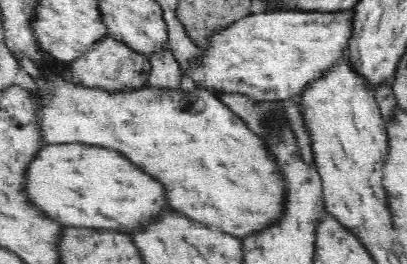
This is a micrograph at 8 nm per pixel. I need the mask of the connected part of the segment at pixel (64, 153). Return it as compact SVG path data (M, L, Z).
M50 143L34 161L34 167L30 169L30 195L38 207L46 209L46 213L52 219L58 219L60 223L68 227L80 227L80 229L104 229L112 231L116 227L124 227L126 233L134 233L140 229L146 229L146 225L154 225L160 221L160 217L170 211L168 191L166 187L152 177L150 173L144 173L136 163L132 163L124 153L90 145L90 143Z

